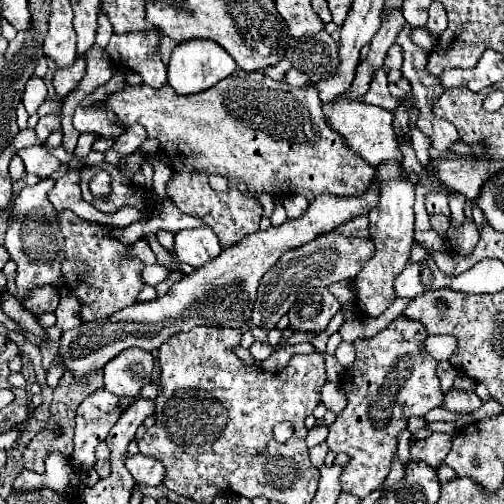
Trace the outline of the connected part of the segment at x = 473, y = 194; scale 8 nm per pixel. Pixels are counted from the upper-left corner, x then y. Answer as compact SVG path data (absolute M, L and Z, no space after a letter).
M437 158L429 162L435 170L435 178L453 188L459 194L465 194L467 198L475 200L479 196L481 184L491 176L491 172L503 170L503 164L483 164L475 160L453 160L453 158Z

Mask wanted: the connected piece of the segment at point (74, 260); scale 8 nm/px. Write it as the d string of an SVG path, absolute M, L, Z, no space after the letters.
M71 210L57 212L57 226L65 238L65 260L61 264L61 272L69 290L79 298L79 316L83 322L107 318L113 312L137 302L137 294L145 286L141 278L143 262L129 256L131 244L113 236L115 226L81 220Z

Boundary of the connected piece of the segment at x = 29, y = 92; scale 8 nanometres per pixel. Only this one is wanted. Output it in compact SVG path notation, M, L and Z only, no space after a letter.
M31 77L25 85L22 104L29 116L36 114L47 98L47 87L42 78Z

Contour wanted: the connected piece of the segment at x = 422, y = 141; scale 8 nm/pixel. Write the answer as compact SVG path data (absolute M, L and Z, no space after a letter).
M418 128L411 129L411 139L417 159L423 166L426 165L431 159L428 153L431 148L431 140L420 132Z

